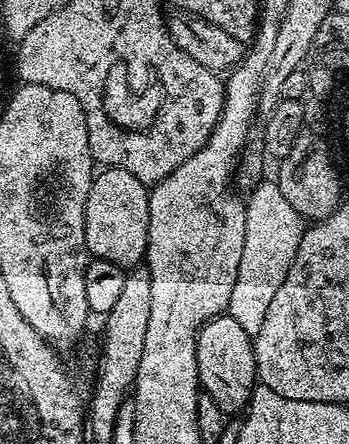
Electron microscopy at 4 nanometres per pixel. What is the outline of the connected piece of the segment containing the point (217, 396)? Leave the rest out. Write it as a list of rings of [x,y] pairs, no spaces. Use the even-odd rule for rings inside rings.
[[[223,314],[213,316],[203,324],[196,338],[196,366],[201,391],[216,402],[221,412],[241,413],[249,405],[258,375],[254,361],[254,342],[244,326],[236,322],[236,318]]]

